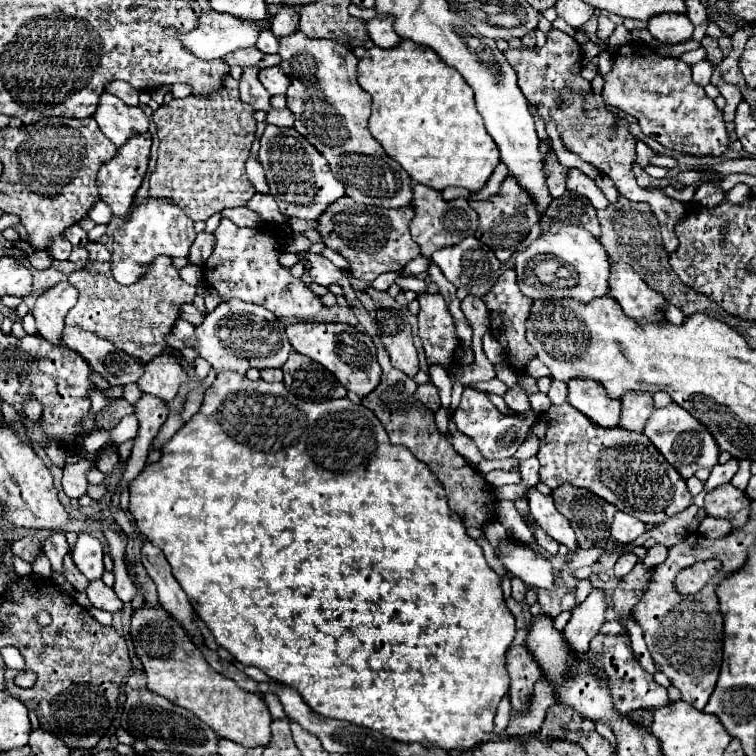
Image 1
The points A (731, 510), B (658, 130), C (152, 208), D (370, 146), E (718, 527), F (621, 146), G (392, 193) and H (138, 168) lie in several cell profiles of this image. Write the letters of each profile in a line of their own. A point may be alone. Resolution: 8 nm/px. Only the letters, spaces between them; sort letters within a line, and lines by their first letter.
A
B
C
D G
E
F
H

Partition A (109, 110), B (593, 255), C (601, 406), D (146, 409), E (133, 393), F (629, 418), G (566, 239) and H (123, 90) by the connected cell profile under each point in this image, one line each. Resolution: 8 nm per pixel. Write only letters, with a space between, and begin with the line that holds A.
A
B G
C
D
E
F
H

